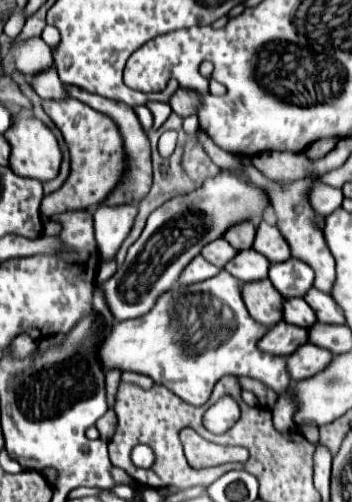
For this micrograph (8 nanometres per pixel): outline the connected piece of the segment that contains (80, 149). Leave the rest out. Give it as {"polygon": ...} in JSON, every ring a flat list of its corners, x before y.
{"polygon":[[75,98,43,100,43,110,49,114,49,118,61,130,61,134,69,146,71,174,57,192,43,198,41,216,51,218,55,214,69,212,69,210,95,208,115,188,115,184,119,182,119,176,123,174,123,168,125,168,123,142,121,142,119,130,115,128,115,122,109,116,105,116,97,110,91,110,91,106,87,106]]}

